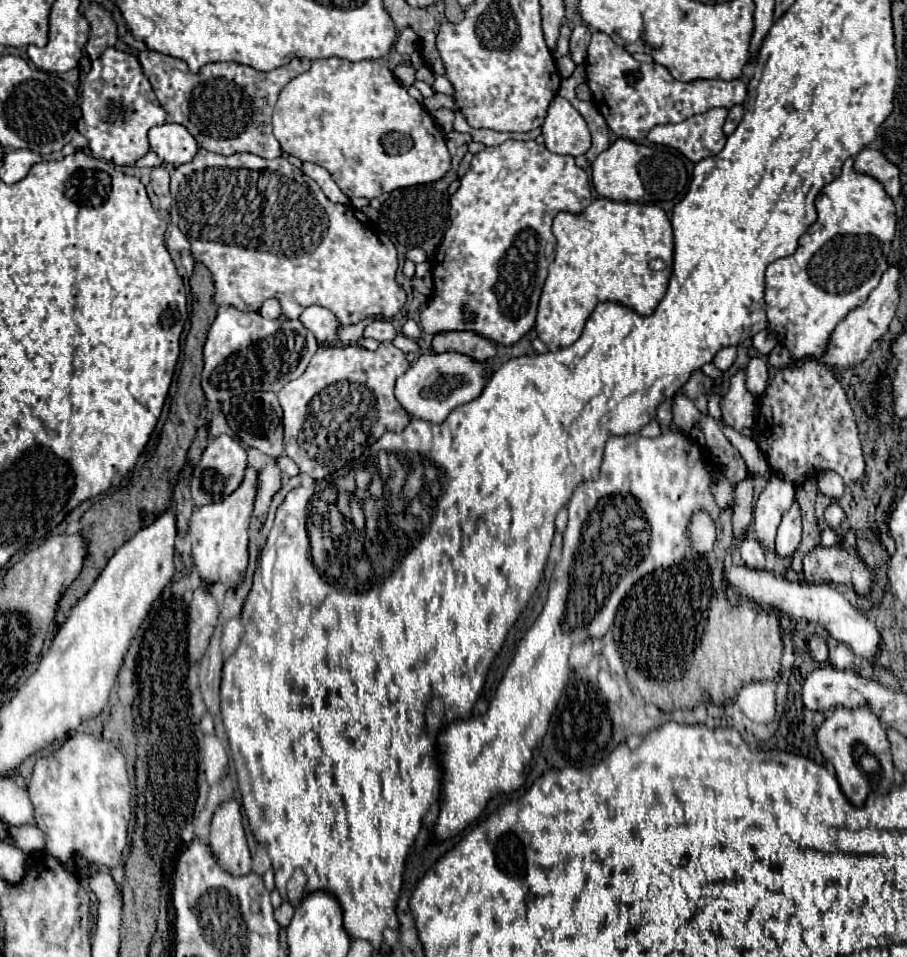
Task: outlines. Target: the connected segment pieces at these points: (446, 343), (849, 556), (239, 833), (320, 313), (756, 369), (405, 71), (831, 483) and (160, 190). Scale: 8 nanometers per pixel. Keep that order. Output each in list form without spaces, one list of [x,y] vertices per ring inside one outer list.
[[[450,331],[450,333],[438,333],[434,337],[432,351],[434,353],[456,351],[456,353],[472,357],[478,363],[484,363],[496,355],[496,345],[470,331]]]
[[[817,546],[803,559],[803,574],[808,583],[828,581],[846,585],[860,597],[872,591],[872,573],[858,553],[848,553],[842,548]]]
[[[230,799],[222,803],[212,817],[212,831],[208,847],[218,865],[230,875],[248,875],[252,857],[248,851],[240,805]]]
[[[308,307],[302,315],[300,315],[300,321],[310,329],[314,331],[318,343],[322,341],[334,341],[334,333],[328,333],[328,331],[336,331],[338,323],[334,319],[334,315],[324,309],[324,307]]]
[[[752,357],[746,367],[746,387],[754,397],[760,397],[768,387],[768,364],[760,357]]]
[[[412,61],[410,65],[398,65],[396,69],[394,69],[394,75],[396,75],[396,79],[404,85],[404,87],[410,87],[414,81],[416,81],[416,71],[418,71],[420,67]]]
[[[822,471],[818,473],[818,489],[828,499],[838,499],[844,493],[844,481],[834,471]]]
[[[154,167],[152,173],[150,173],[150,179],[152,179],[152,189],[158,197],[162,195],[168,195],[168,183],[170,183],[170,175],[166,171],[166,167]]]

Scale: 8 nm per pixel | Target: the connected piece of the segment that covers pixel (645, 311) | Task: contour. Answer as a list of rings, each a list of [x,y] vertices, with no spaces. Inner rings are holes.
[[[598,197],[580,213],[560,211],[554,219],[552,231],[558,241],[556,257],[548,269],[548,277],[542,287],[538,317],[536,317],[538,339],[544,341],[550,351],[558,351],[572,345],[580,337],[586,319],[600,301],[624,303],[634,311],[638,311],[640,315],[650,315],[656,309],[658,301],[664,297],[668,287],[668,279],[672,273],[672,251],[674,251],[672,227],[666,213],[660,207],[646,203],[620,203]],[[656,257],[666,263],[664,271],[648,269],[650,259]]]

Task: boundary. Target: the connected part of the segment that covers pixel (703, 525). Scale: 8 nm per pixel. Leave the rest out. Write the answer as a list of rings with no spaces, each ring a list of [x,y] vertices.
[[[696,513],[692,517],[690,541],[692,541],[692,549],[698,553],[712,551],[712,547],[716,543],[716,527],[706,513]]]

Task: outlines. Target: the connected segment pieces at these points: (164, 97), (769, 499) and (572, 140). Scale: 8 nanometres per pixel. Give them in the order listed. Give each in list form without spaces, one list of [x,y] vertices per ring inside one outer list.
[[[120,43],[118,49],[140,61],[144,75],[166,111],[166,121],[184,125],[194,135],[198,147],[220,155],[234,155],[238,151],[248,151],[264,159],[282,155],[282,149],[278,149],[280,143],[272,135],[272,111],[286,83],[310,69],[308,59],[292,59],[288,65],[268,73],[238,63],[208,63],[194,75],[182,59],[152,49],[138,51],[126,43]]]
[[[776,475],[769,479],[766,488],[760,493],[754,513],[754,529],[758,541],[768,549],[775,551],[775,538],[781,518],[784,514],[785,496],[792,496],[795,486]]]
[[[560,95],[550,103],[546,121],[542,125],[542,137],[548,151],[558,155],[576,157],[590,149],[590,131],[586,121]]]

